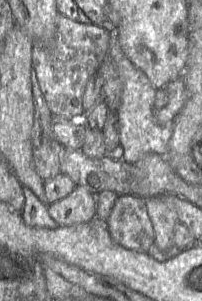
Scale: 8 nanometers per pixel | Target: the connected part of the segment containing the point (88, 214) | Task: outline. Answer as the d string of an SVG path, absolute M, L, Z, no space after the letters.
M76 186L67 197L48 205L47 211L60 226L86 223L96 216L96 198L85 187Z

